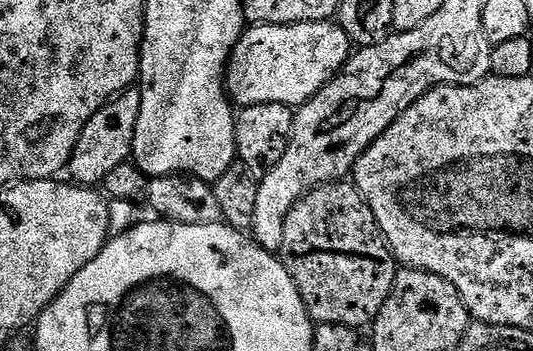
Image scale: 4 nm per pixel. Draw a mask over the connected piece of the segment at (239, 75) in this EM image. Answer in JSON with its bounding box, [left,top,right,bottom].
[227,21,352,109]

